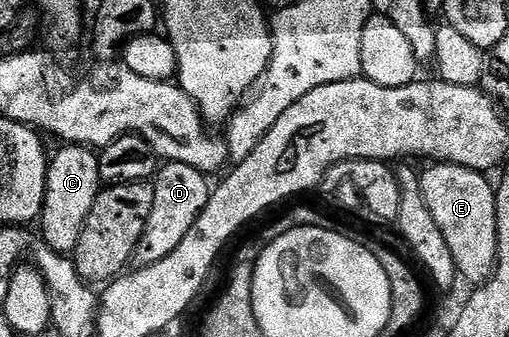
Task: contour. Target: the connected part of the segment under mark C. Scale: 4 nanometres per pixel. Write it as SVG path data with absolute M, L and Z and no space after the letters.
M63 144L58 148L60 150L56 154L52 153L47 163L47 191L41 215L41 241L49 244L49 248L59 254L71 256L77 248L77 240L81 240L81 228L85 228L89 208L93 208L101 189L99 155L90 146Z

